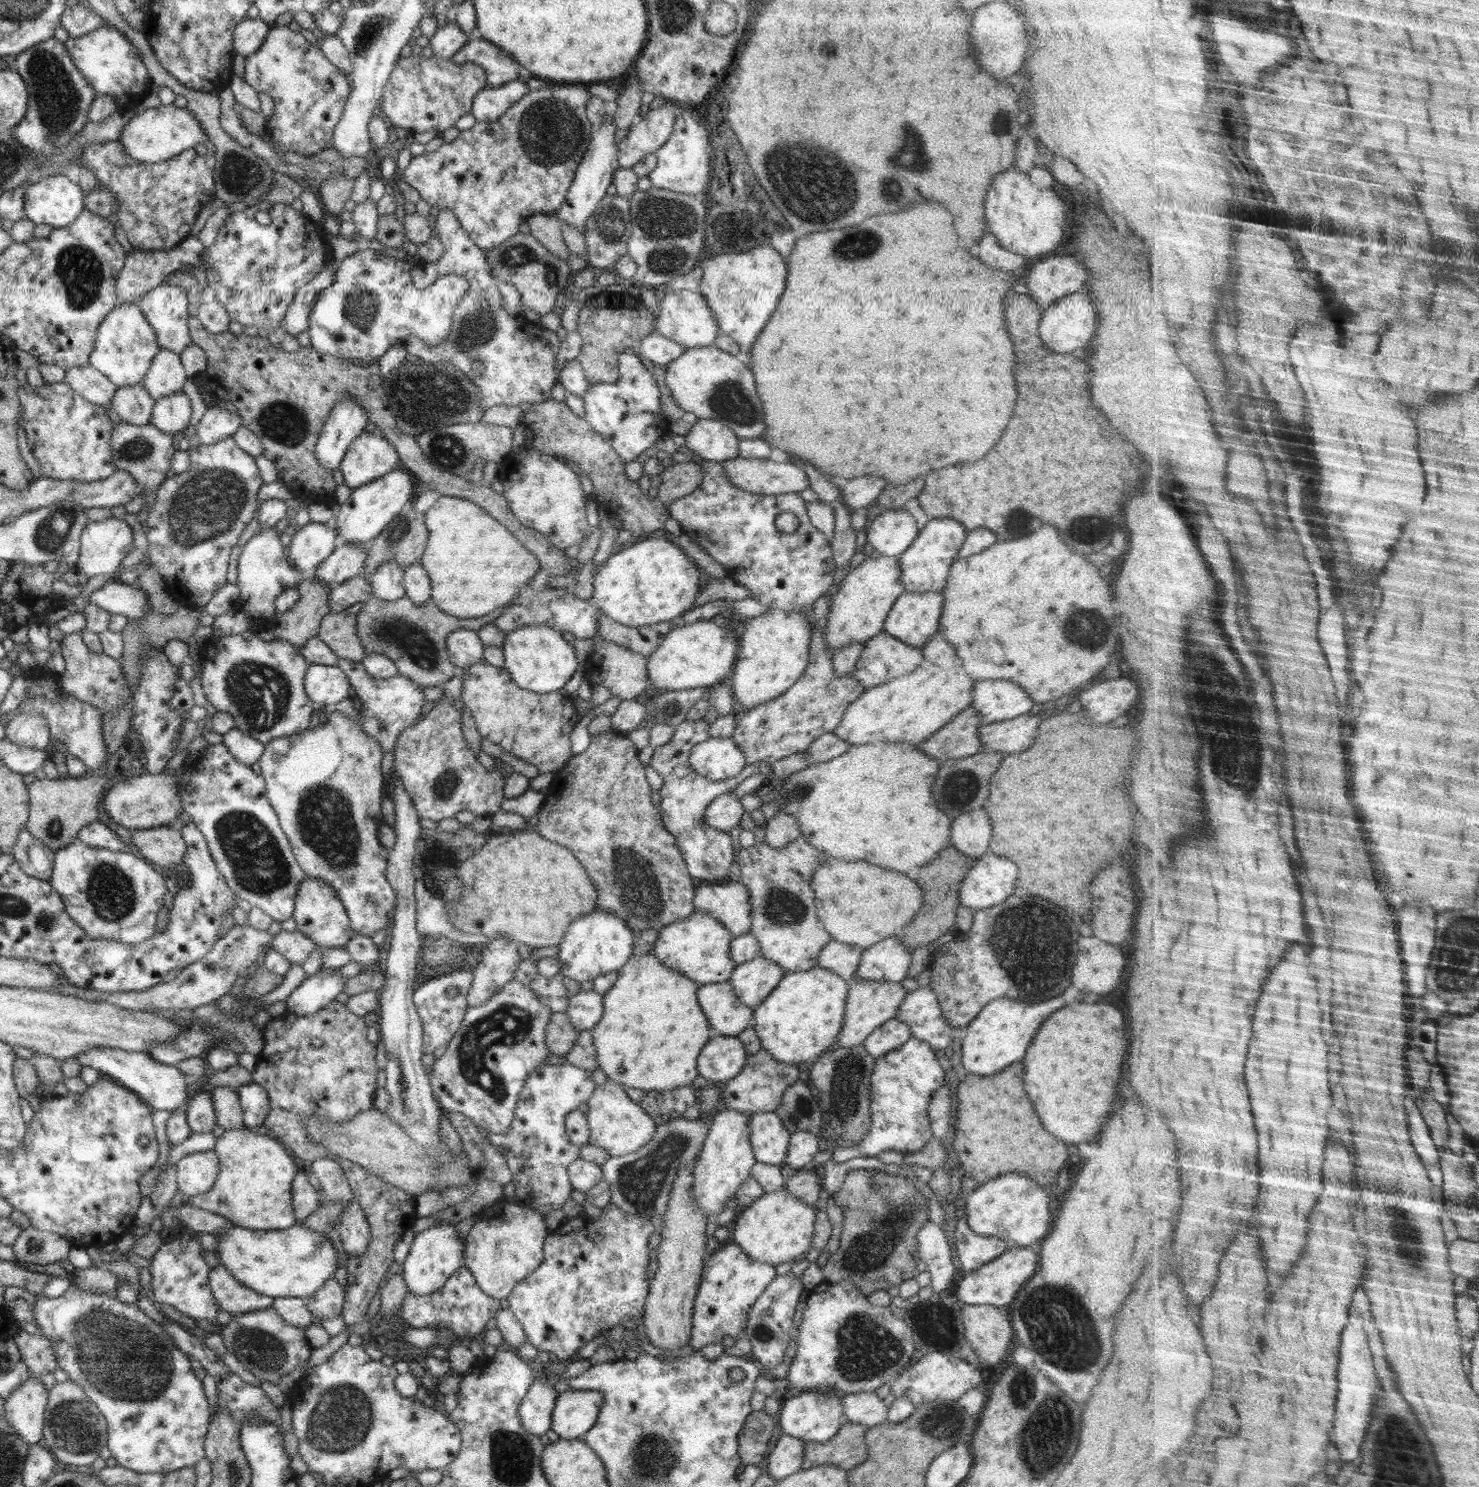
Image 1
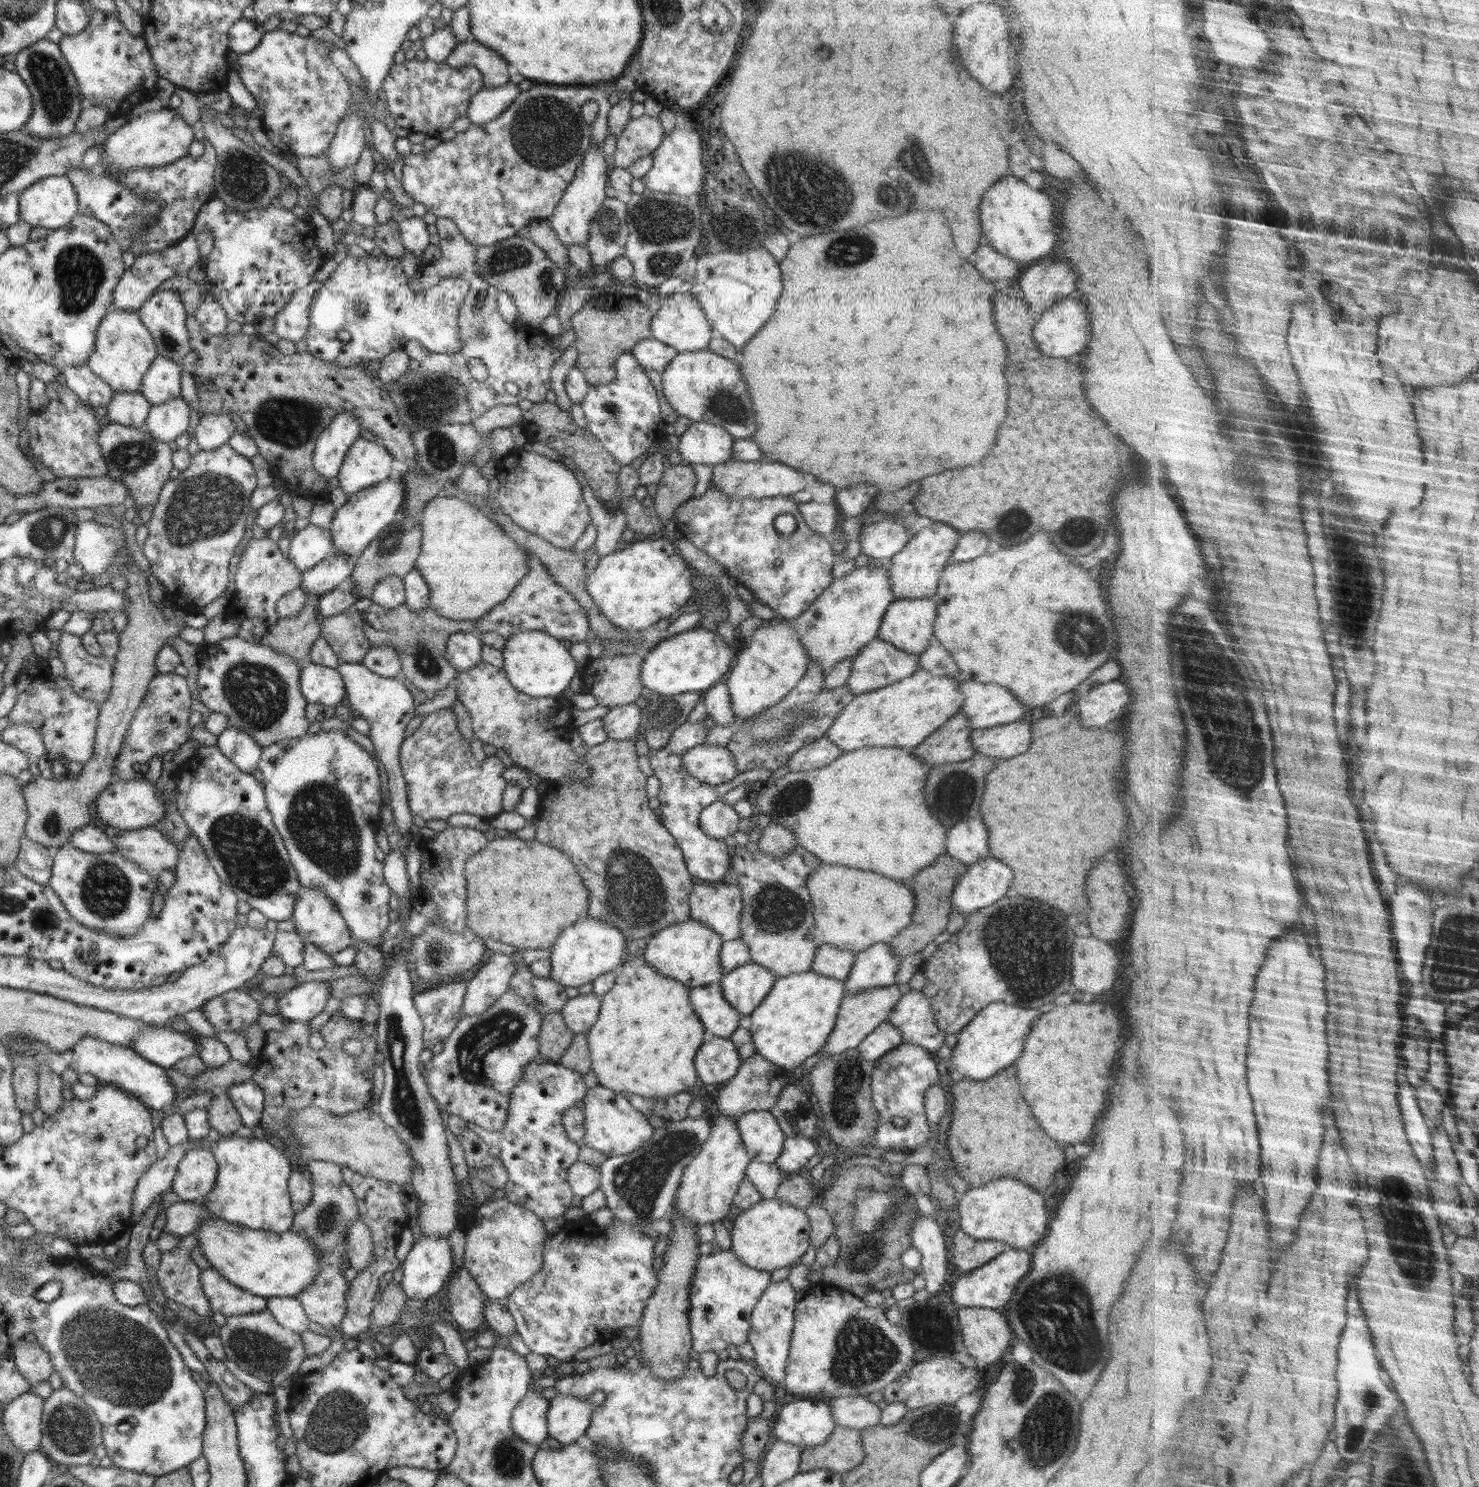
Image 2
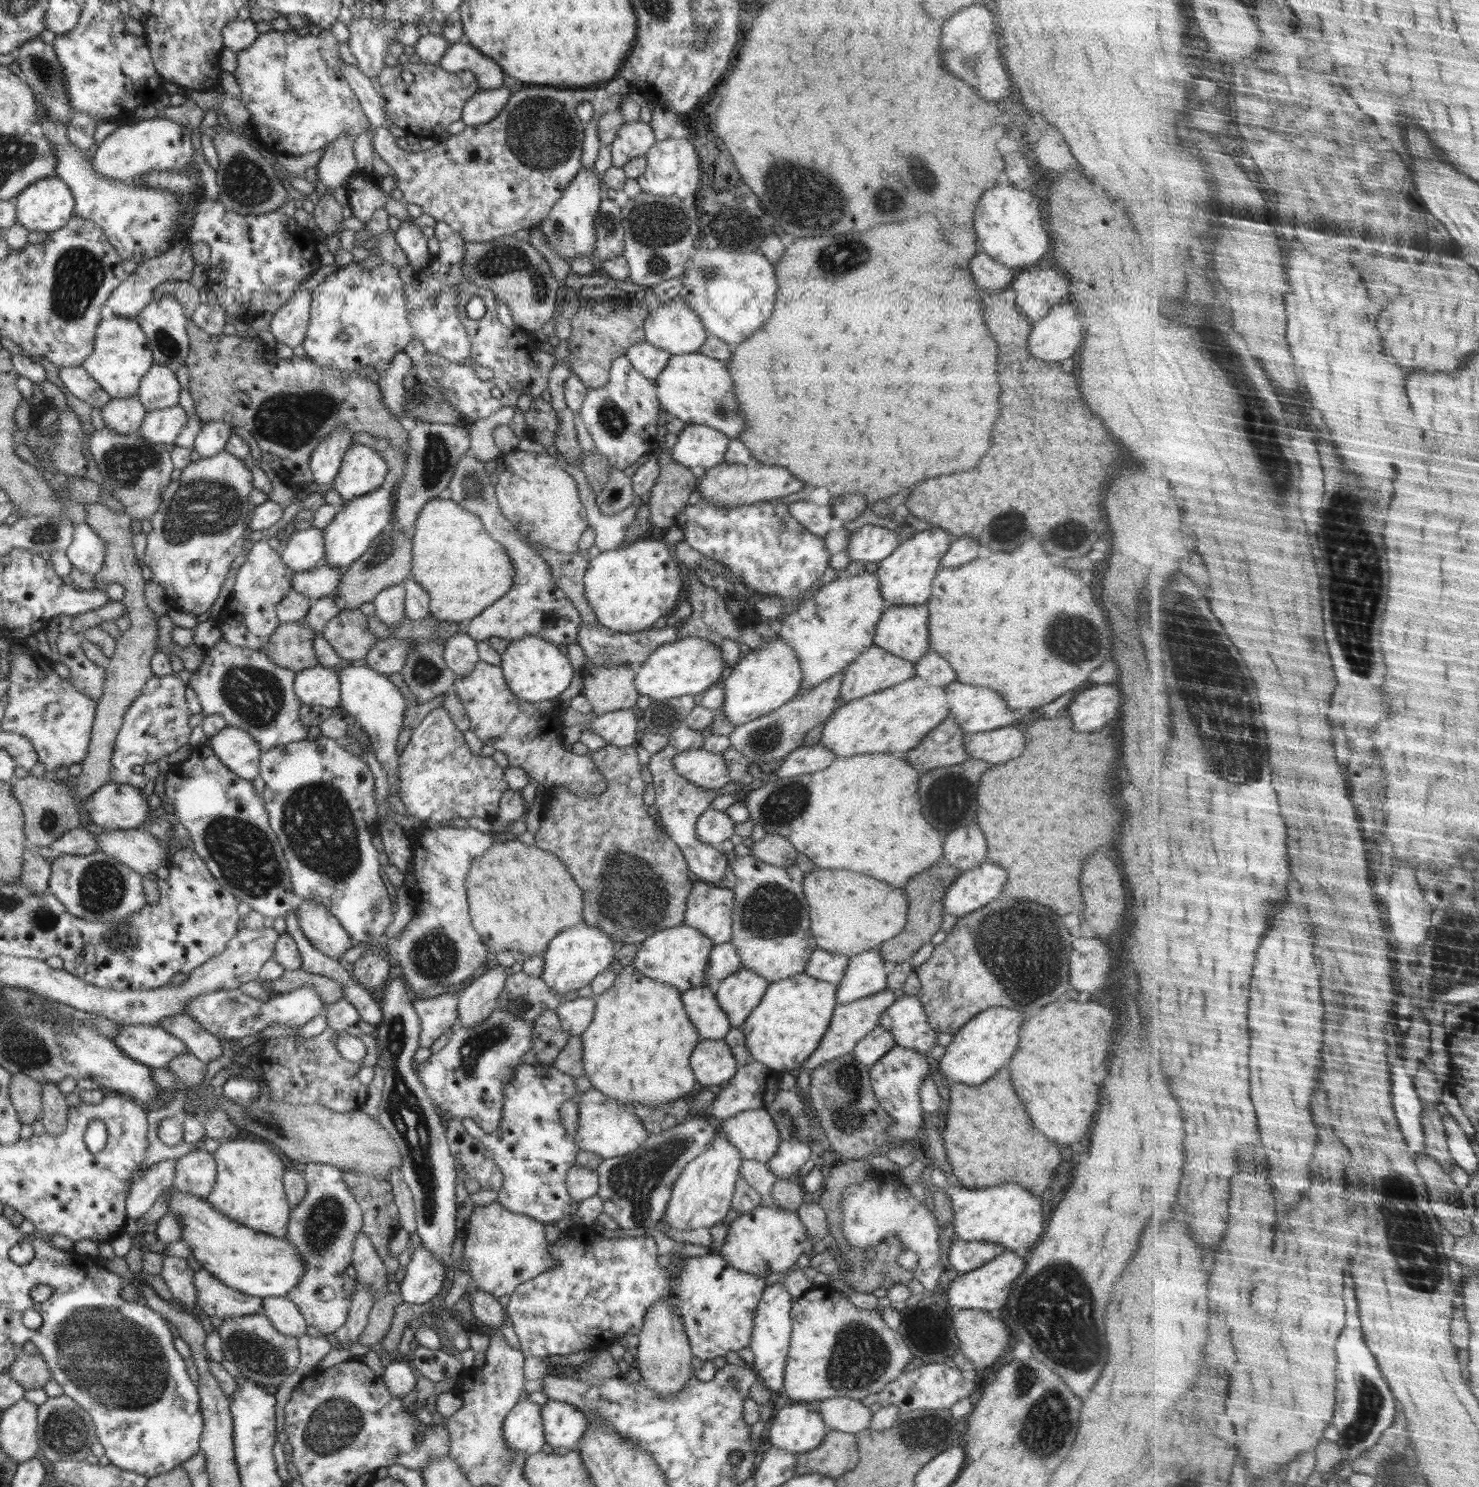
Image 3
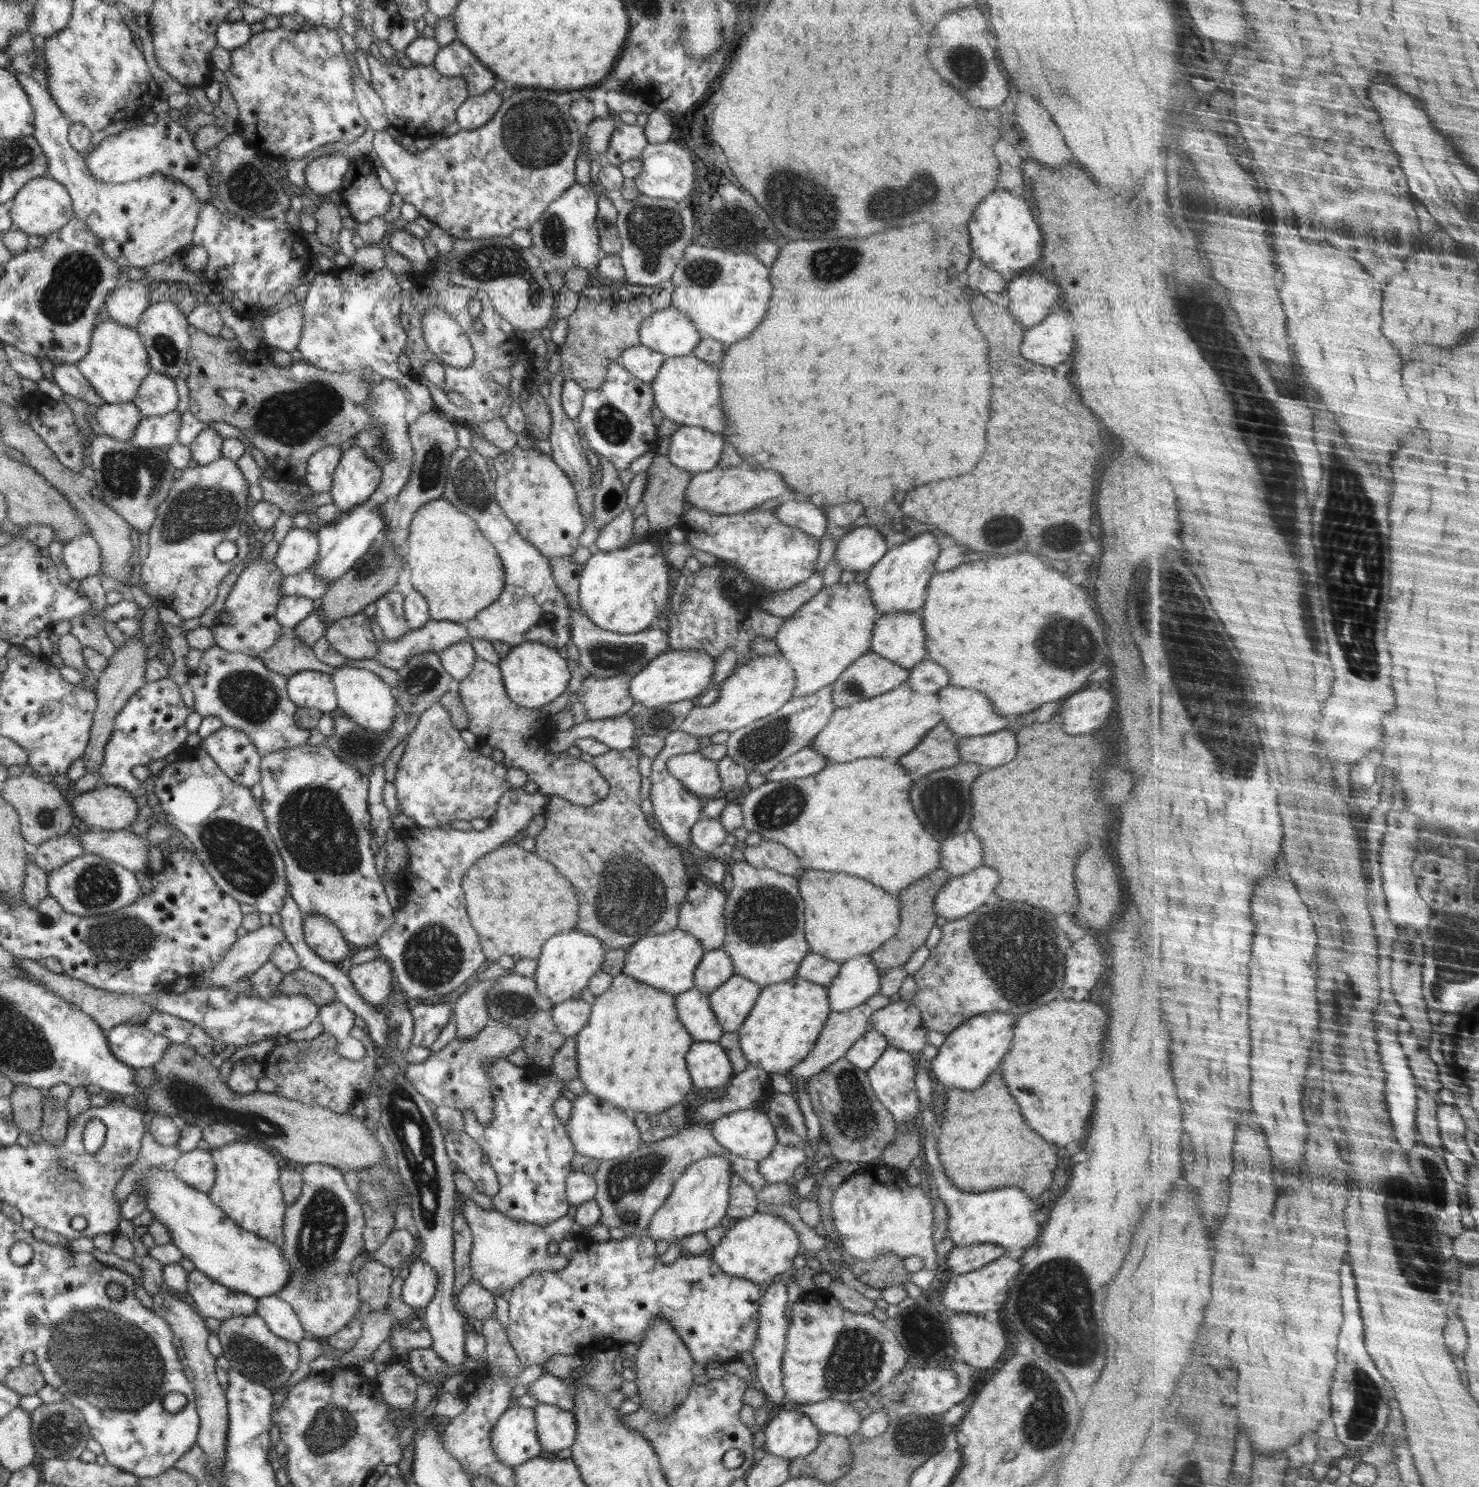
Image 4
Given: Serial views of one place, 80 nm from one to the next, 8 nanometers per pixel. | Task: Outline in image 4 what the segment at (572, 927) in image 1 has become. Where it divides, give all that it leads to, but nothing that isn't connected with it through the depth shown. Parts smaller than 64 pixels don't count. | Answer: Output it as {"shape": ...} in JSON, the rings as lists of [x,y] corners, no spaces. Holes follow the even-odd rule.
{"shape":[[[578,930],[548,938],[538,955],[538,966],[532,976],[537,984],[537,991],[554,1005],[572,999],[572,994],[581,993],[590,978],[601,970],[606,951],[598,938]]]}

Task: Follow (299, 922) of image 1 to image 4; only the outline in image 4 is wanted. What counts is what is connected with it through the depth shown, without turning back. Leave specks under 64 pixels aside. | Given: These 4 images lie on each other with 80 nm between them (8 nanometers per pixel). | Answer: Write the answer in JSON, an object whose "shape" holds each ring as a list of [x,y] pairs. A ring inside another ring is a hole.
{"shape":[[[306,914],[303,922],[304,939],[312,952],[326,962],[345,964],[350,950],[340,929],[332,925],[326,917],[322,917],[322,914]]]}

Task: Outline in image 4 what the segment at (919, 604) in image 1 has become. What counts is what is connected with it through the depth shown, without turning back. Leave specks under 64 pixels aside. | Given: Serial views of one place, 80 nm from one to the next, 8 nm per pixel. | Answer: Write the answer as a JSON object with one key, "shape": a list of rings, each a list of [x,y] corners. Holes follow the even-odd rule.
{"shape":[[[920,611],[879,615],[874,623],[871,650],[910,670],[927,657]]]}

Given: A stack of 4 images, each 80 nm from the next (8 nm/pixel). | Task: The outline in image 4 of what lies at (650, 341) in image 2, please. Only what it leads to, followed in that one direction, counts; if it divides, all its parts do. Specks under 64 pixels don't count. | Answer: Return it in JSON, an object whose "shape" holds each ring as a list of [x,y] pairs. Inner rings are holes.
{"shape":[[[637,345],[622,352],[619,358],[622,367],[632,374],[632,377],[642,382],[651,383],[662,368],[667,356],[648,347]]]}

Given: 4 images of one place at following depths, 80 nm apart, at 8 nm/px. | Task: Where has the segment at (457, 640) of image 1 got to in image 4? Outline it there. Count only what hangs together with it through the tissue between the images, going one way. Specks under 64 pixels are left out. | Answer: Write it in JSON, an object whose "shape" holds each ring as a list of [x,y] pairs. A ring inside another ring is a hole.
{"shape":[[[457,642],[439,652],[442,666],[452,676],[455,685],[466,678],[473,670],[473,662],[477,657],[469,642]]]}

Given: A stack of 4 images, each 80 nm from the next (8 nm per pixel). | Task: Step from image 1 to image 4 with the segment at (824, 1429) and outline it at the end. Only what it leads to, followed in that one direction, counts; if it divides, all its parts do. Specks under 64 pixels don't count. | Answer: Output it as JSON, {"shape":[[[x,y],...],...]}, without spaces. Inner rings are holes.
{"shape":[[[796,1410],[775,1412],[763,1431],[765,1452],[790,1460],[810,1454],[822,1434],[807,1416]]]}

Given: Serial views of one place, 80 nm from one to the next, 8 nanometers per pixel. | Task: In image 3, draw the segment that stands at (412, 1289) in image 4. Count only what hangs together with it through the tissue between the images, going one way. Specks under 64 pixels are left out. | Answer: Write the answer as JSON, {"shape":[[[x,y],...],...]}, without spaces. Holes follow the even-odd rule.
{"shape":[[[421,1244],[418,1249],[412,1253],[412,1259],[405,1268],[406,1276],[400,1284],[400,1293],[405,1303],[422,1305],[430,1302],[442,1290],[442,1285],[446,1275],[444,1263],[440,1263],[439,1258]]]}

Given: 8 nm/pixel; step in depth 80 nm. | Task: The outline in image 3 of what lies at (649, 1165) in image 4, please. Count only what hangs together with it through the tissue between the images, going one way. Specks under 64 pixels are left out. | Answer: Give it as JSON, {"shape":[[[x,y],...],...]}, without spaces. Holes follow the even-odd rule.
{"shape":[[[704,1116],[688,1118],[686,1121],[650,1134],[638,1150],[624,1156],[605,1158],[597,1168],[599,1180],[598,1196],[610,1200],[610,1216],[621,1228],[654,1229],[665,1213],[672,1196],[675,1179],[683,1168],[700,1156],[715,1138],[714,1128]],[[744,1159],[742,1161],[742,1166],[740,1166],[739,1176],[760,1194],[761,1205],[771,1206],[772,1208],[780,1207],[770,1194],[773,1184],[778,1178],[770,1172],[766,1162]]]}

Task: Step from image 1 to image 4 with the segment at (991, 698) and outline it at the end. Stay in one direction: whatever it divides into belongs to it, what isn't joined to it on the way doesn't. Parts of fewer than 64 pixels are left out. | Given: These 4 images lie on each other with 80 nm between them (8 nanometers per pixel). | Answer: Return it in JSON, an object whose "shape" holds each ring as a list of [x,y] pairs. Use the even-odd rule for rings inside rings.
{"shape":[[[950,684],[941,688],[938,692],[938,700],[942,721],[947,722],[947,727],[960,737],[966,736],[984,736],[1007,729],[1008,725],[1013,721],[1012,718],[1000,716],[994,709],[991,700],[984,694],[976,692],[976,690],[964,690],[964,688],[956,688]]]}

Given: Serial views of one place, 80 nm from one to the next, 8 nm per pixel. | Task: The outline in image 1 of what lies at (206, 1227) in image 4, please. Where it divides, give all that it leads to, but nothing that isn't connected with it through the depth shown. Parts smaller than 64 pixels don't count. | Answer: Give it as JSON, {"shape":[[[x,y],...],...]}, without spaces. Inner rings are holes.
{"shape":[[[302,1223],[284,1230],[250,1230],[234,1225],[215,1235],[217,1244],[213,1251],[220,1258],[220,1265],[228,1268],[236,1281],[274,1299],[312,1297],[324,1282],[334,1278],[339,1267],[332,1241]]]}

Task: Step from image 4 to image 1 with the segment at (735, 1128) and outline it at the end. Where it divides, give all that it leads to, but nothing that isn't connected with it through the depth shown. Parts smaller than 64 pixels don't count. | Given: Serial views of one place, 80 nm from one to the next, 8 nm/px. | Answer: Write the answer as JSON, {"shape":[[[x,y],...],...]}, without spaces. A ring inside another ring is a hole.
{"shape":[[[772,1112],[749,1113],[749,1139],[757,1161],[782,1166],[788,1152],[791,1132]]]}

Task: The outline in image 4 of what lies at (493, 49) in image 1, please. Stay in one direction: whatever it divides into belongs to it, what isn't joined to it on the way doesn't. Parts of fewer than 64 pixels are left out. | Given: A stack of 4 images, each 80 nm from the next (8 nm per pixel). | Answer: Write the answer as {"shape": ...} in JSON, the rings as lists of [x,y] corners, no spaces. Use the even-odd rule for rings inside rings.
{"shape":[[[459,40],[441,47],[432,65],[444,76],[461,76],[466,81],[469,96],[484,94],[498,79],[495,71],[482,64]]]}

